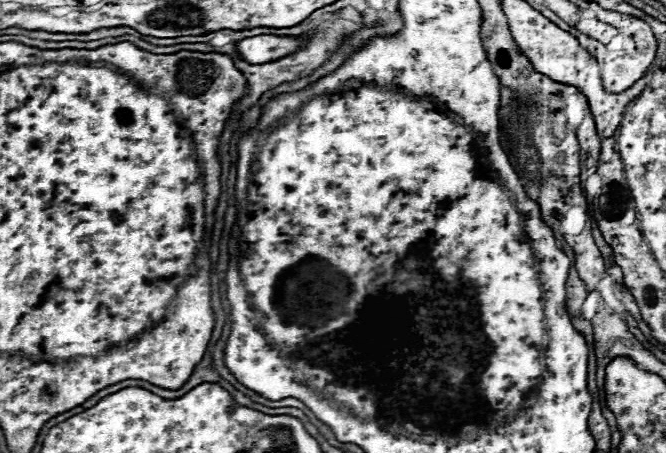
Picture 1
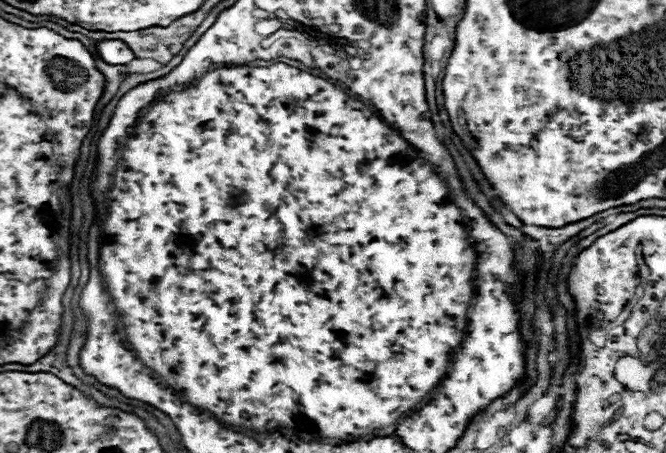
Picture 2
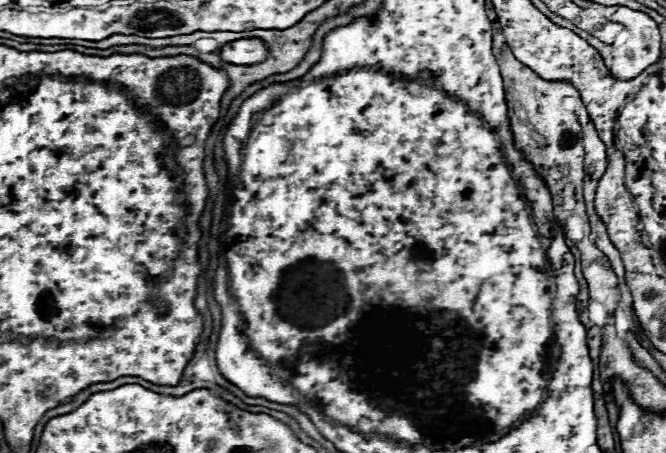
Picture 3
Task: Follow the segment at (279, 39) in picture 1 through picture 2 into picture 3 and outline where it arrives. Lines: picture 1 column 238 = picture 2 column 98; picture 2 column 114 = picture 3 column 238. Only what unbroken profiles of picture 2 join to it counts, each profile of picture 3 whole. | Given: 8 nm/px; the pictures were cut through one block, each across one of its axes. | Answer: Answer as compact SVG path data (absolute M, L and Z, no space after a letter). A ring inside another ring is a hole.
M234 40L220 48L222 62L240 64L240 66L258 64L266 58L266 54L268 54L268 48L262 40Z

